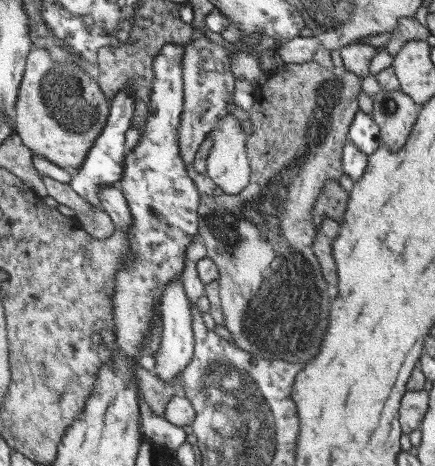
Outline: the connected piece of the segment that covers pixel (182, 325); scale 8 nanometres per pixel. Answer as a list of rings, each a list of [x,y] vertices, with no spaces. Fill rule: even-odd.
[[[183,277],[171,281],[162,292],[162,319],[164,322],[164,338],[160,353],[155,356],[156,375],[162,380],[172,383],[174,376],[182,374],[184,368],[190,364],[195,354],[194,324],[192,324],[192,300],[186,294]]]

